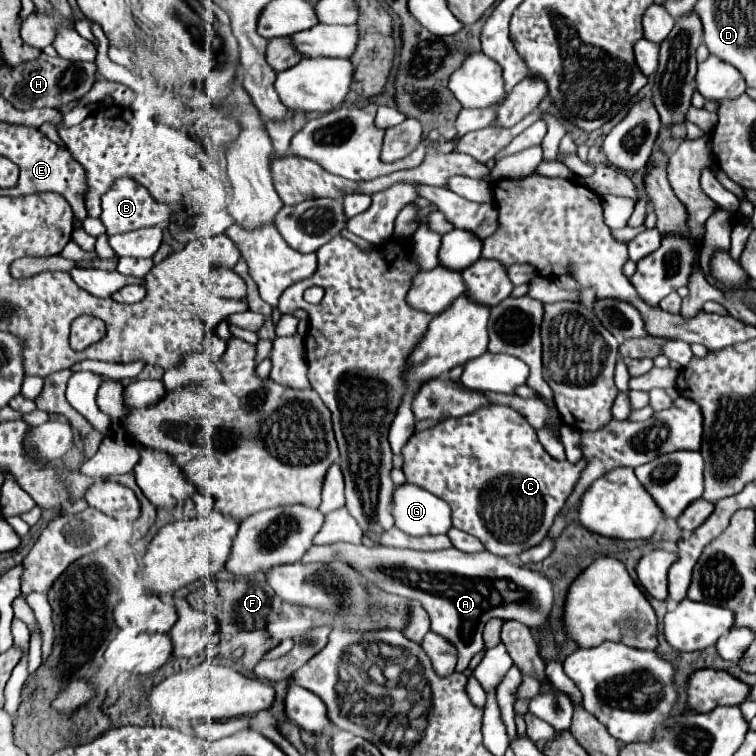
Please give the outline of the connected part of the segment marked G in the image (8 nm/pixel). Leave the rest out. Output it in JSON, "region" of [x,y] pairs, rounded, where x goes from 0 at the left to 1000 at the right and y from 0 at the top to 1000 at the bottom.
{"region":[[[546,639],[522,644],[517,681],[522,697],[538,708],[578,708],[597,697],[594,668]]]}

